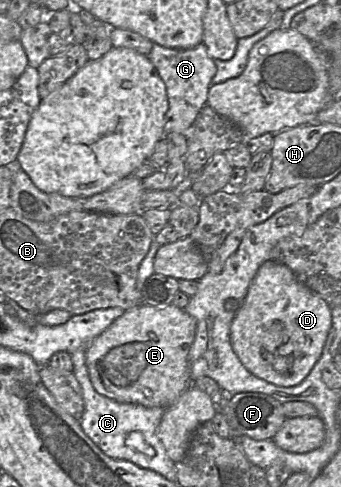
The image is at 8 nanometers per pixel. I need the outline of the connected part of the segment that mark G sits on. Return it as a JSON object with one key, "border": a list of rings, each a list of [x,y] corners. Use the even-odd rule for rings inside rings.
{"border":[[[153,43],[147,55],[166,85],[169,108],[165,115],[165,135],[170,132],[187,134],[199,111],[207,104],[211,81],[217,72],[213,58],[201,43],[191,49],[177,49]]]}

